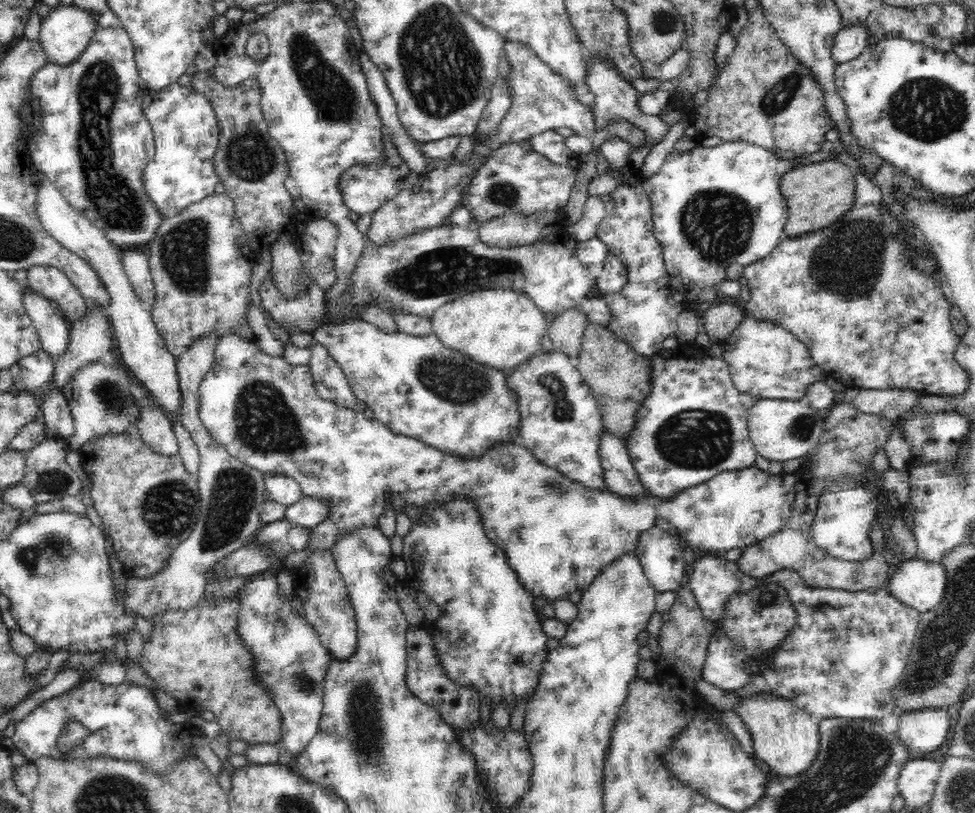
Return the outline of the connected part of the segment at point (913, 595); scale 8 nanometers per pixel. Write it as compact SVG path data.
M914 557L891 570L886 587L904 606L928 612L939 604L947 589L947 571L938 561Z

